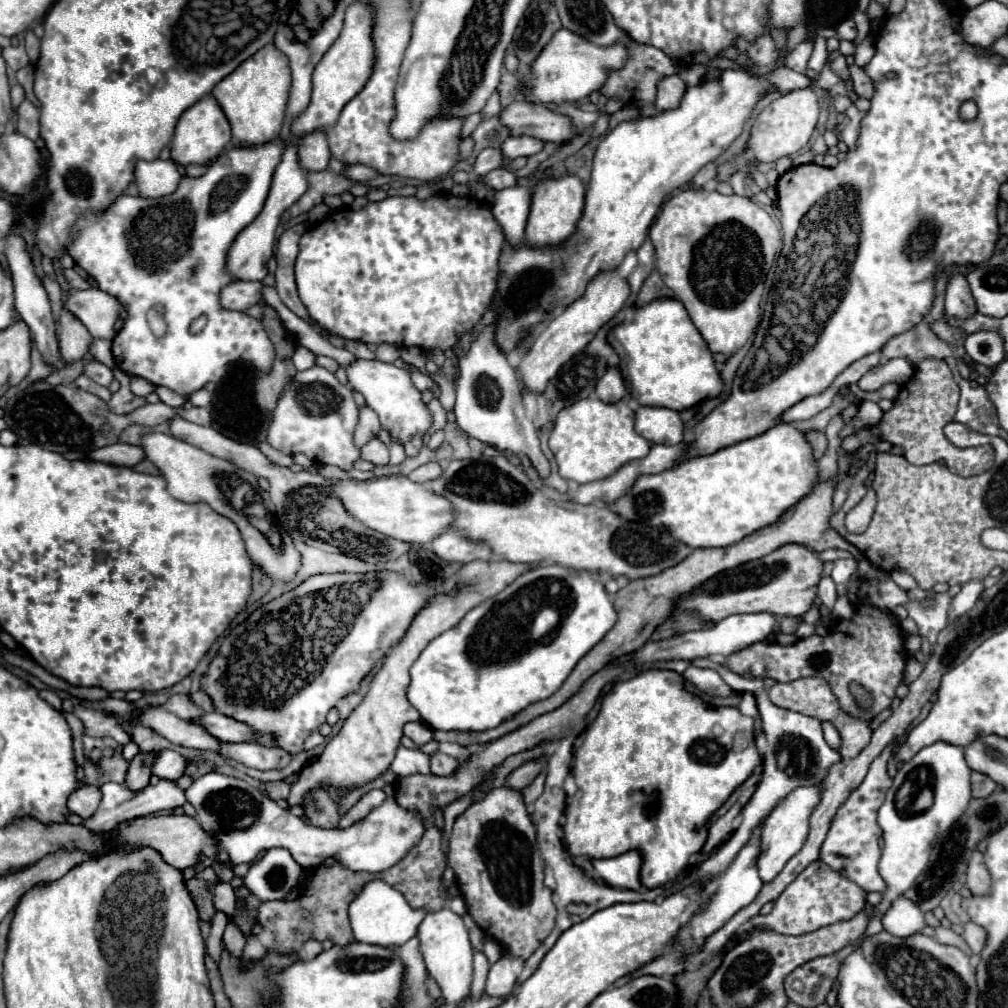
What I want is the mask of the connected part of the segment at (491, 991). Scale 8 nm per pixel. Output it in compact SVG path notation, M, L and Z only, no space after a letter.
M503 956L489 970L485 994L491 998L505 998L513 994L515 984L517 984L517 972L515 972L513 960L509 956Z

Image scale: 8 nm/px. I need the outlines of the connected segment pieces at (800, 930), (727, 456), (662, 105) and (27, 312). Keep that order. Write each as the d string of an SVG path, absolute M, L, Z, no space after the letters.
M821 860L809 864L787 888L785 892L775 900L773 910L767 916L755 916L751 920L753 926L765 926L769 930L775 930L779 934L807 934L813 930L819 930L823 926L831 926L835 922L851 920L857 912L865 908L865 892L851 880L847 880L843 874L833 872L827 864Z
M779 422L775 428L761 436L743 440L735 446L727 446L709 456L697 456L679 466L663 470L661 474L639 476L631 492L619 498L611 508L633 522L649 526L665 526L673 538L685 542L691 548L723 548L741 542L747 534L775 524L791 506L797 506L819 482L817 460L805 434L787 422Z
M665 76L659 84L657 84L657 98L655 98L655 108L659 112L669 110L669 108L677 108L679 100L685 92L687 84L679 78L679 76Z
M7 234L5 246L7 246L5 254L7 254L7 262L9 262L9 268L11 268L13 286L15 286L15 310L19 312L21 320L31 328L33 340L35 340L37 348L41 350L43 360L49 362L49 364L57 364L57 362L61 362L61 358L59 358L59 346L57 346L57 340L55 340L55 328L53 328L55 322L53 322L53 316L51 316L49 298L47 298L45 288L41 286L41 282L35 276L35 268L31 264L31 258L25 252L25 242L23 242L23 238L19 238L15 234Z

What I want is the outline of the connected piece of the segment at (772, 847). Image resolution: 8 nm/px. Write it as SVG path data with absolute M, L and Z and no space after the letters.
M815 784L815 786L799 786L795 788L791 794L787 794L787 798L783 798L773 810L771 814L765 818L763 828L761 828L761 856L757 860L759 866L759 876L763 882L771 882L781 870L783 866L801 850L801 846L807 840L809 834L809 818L813 814L813 810L817 808L817 804L821 802L821 794L823 794L823 784Z

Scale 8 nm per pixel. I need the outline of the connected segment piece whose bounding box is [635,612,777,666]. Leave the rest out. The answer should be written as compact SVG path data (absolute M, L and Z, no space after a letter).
M735 614L729 618L719 620L713 628L707 630L697 630L697 632L687 632L683 636L675 636L669 640L661 642L647 642L643 648L637 650L635 662L637 664L651 664L657 660L673 660L673 658L683 658L683 660L693 660L693 658L703 658L703 656L729 656L749 644L765 640L773 630L775 630L777 618L773 614Z

